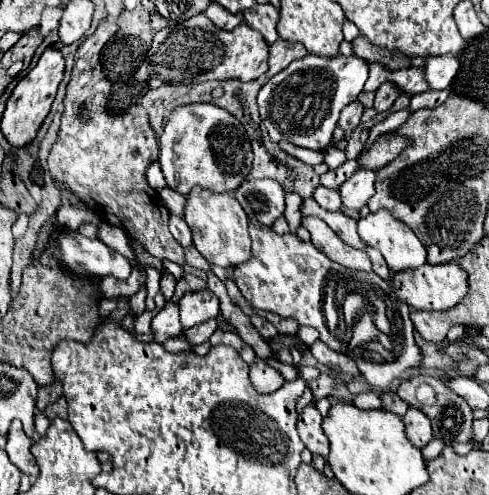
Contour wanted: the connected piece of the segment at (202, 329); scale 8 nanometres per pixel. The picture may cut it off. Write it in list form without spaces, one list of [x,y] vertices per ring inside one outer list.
[[[212,318],[212,320],[202,322],[202,324],[198,324],[198,326],[184,330],[184,336],[188,338],[190,344],[202,344],[202,342],[208,342],[210,334],[217,328],[218,325],[216,319]]]

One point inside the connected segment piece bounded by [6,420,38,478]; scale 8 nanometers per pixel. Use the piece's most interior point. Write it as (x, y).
(18, 448)

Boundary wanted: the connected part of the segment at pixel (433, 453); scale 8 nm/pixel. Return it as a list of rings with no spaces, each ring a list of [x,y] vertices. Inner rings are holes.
[[[432,439],[427,446],[422,448],[422,454],[426,460],[431,460],[438,457],[442,450],[450,445],[449,442],[444,442],[438,439]]]

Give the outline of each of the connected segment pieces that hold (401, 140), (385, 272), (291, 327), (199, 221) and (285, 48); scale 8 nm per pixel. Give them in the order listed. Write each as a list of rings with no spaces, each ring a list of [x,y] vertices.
[[[386,132],[382,134],[376,142],[374,142],[374,150],[370,148],[368,152],[360,154],[360,166],[364,168],[374,168],[380,170],[386,164],[390,164],[404,148],[408,148],[410,140],[406,140],[404,136],[398,136],[398,132]]]
[[[368,248],[366,250],[368,252],[368,256],[370,256],[370,260],[372,260],[372,272],[374,274],[378,274],[382,280],[390,280],[390,270],[388,270],[388,264],[386,264],[386,260],[380,256],[380,252],[378,250],[374,250],[374,248]]]
[[[260,312],[260,316],[266,318],[268,322],[272,322],[280,334],[296,334],[298,332],[298,322],[294,322],[294,320],[282,320],[282,318],[274,316],[272,312]]]
[[[192,188],[186,196],[184,220],[192,230],[194,248],[214,266],[228,268],[238,266],[250,258],[250,236],[248,236],[248,216],[232,194],[216,194],[202,188]]]
[[[276,40],[272,46],[270,46],[270,68],[266,72],[268,78],[272,78],[274,74],[278,74],[280,70],[284,70],[290,62],[298,60],[298,58],[304,58],[308,52],[306,48],[302,48],[300,44],[290,44],[286,40]]]

